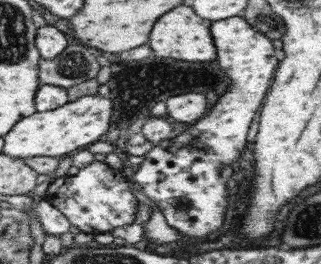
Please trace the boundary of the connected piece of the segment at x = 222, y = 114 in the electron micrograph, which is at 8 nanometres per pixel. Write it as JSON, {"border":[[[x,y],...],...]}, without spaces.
{"border":[[[241,16],[212,21],[212,33],[217,46],[217,66],[229,78],[229,88],[219,97],[213,98],[210,110],[203,118],[190,124],[176,137],[165,139],[151,148],[144,155],[145,158],[139,164],[137,172],[133,172],[132,167],[124,170],[127,178],[135,179],[142,192],[161,208],[169,226],[183,234],[178,240],[181,246],[193,246],[201,240],[207,240],[223,224],[223,216],[227,212],[227,188],[221,182],[221,168],[235,167],[236,161],[239,160],[239,154],[243,152],[247,142],[249,124],[259,108],[261,98],[267,93],[275,66],[278,66],[275,48],[271,46],[269,37],[261,36],[261,32],[249,26]]]}

